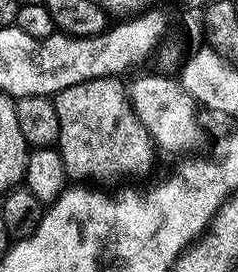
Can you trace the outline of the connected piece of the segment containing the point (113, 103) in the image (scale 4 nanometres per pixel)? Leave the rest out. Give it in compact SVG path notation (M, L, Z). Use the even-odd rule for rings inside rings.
M115 77L81 81L77 85L69 85L69 89L61 89L54 96L59 122L57 150L72 180L85 181L89 175L103 175L109 171L131 175L135 167L145 167L151 161L151 138L137 121L124 84L119 82Z

